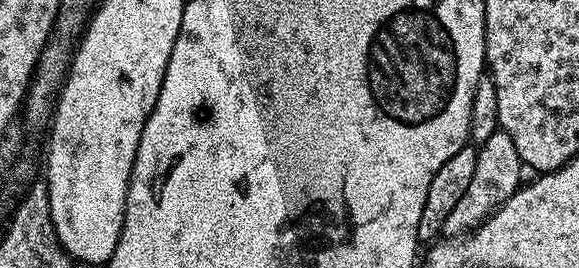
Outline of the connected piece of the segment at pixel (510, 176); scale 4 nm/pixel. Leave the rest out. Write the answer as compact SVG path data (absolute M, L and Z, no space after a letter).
M498 131L491 135L491 139L480 142L475 172L467 187L467 195L463 195L463 199L459 199L458 205L451 210L451 215L447 215L447 223L443 223L441 228L442 234L449 239L461 239L474 230L481 229L484 222L522 184L521 169L523 170L523 162L519 151L515 151L511 135Z

